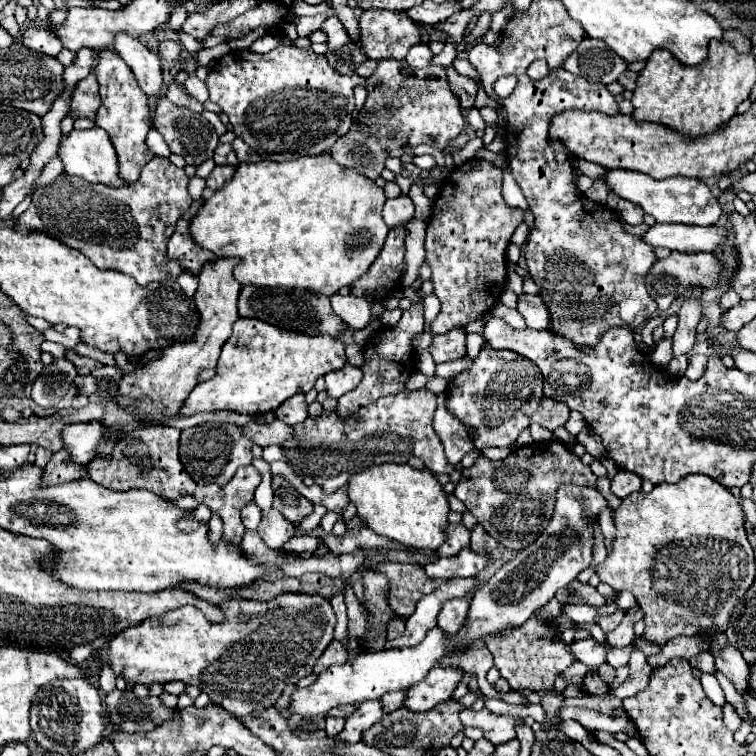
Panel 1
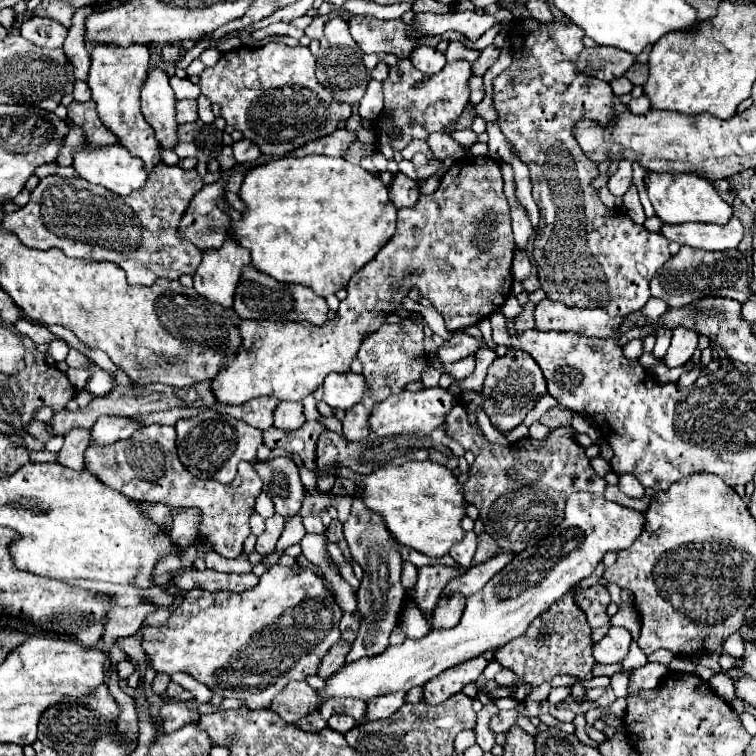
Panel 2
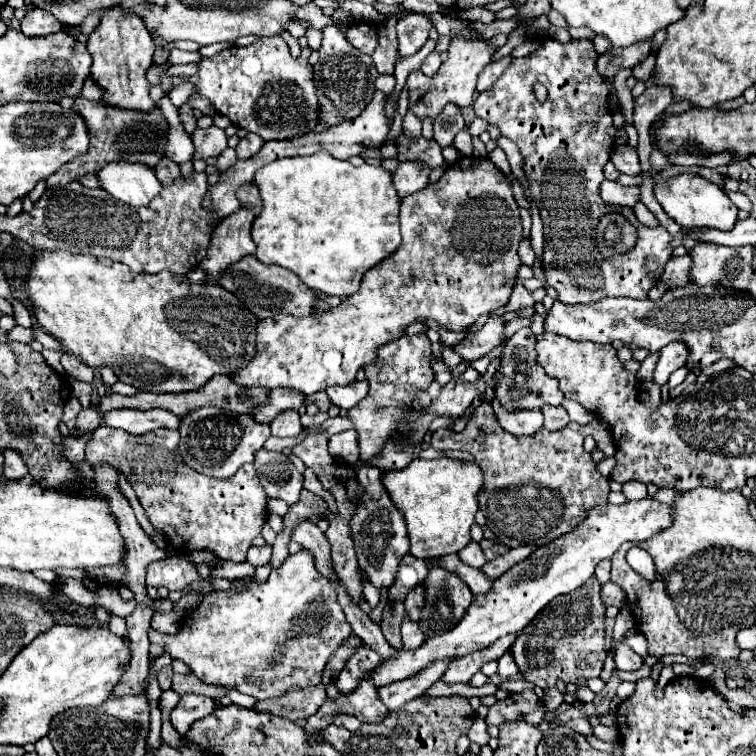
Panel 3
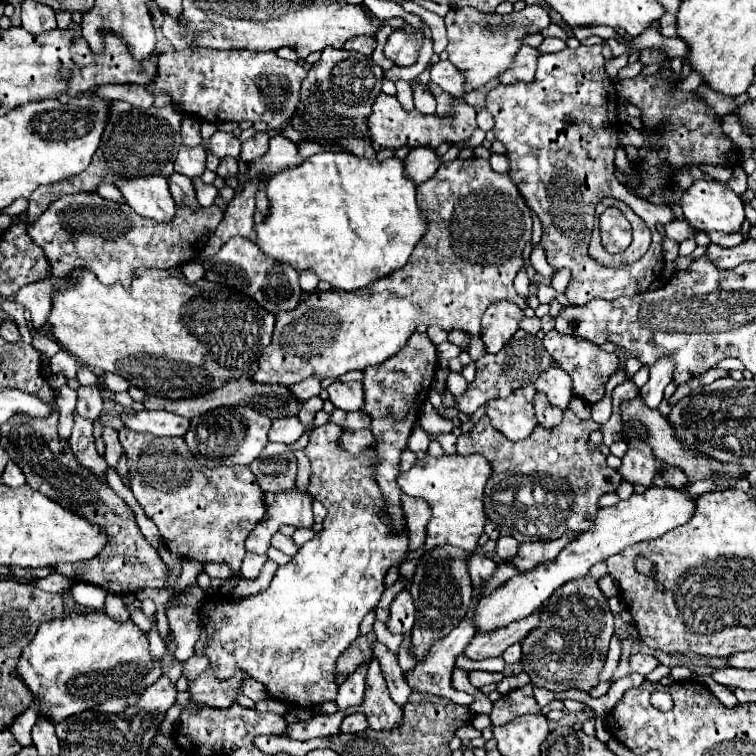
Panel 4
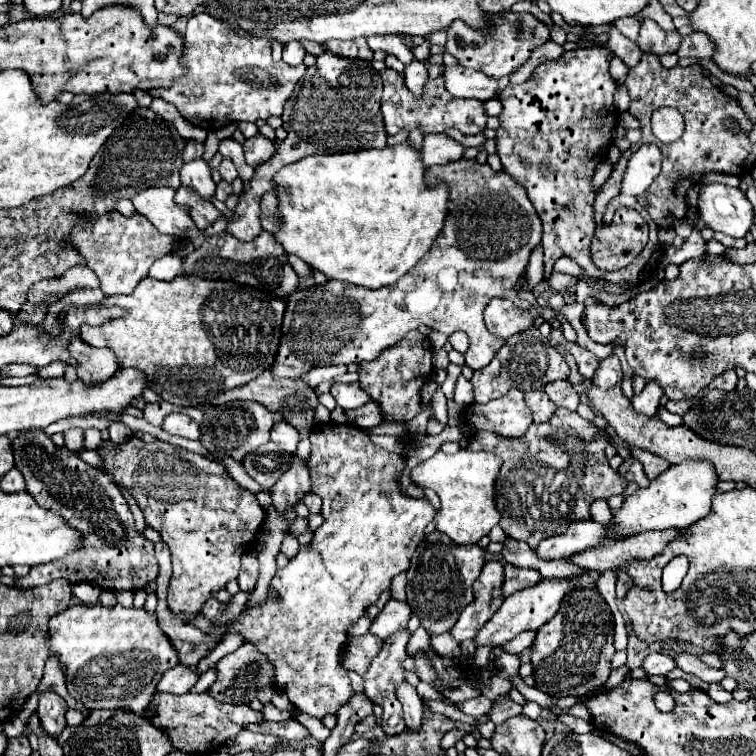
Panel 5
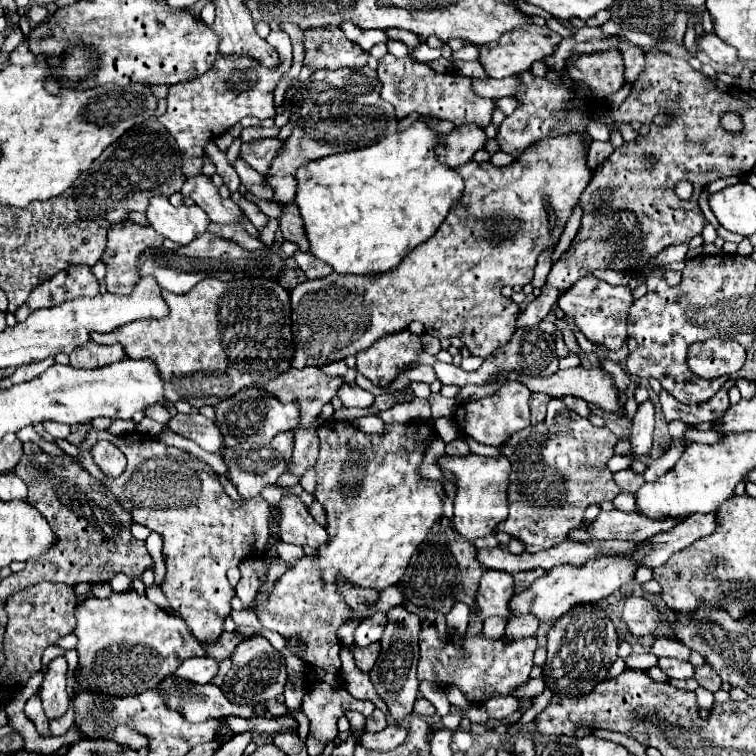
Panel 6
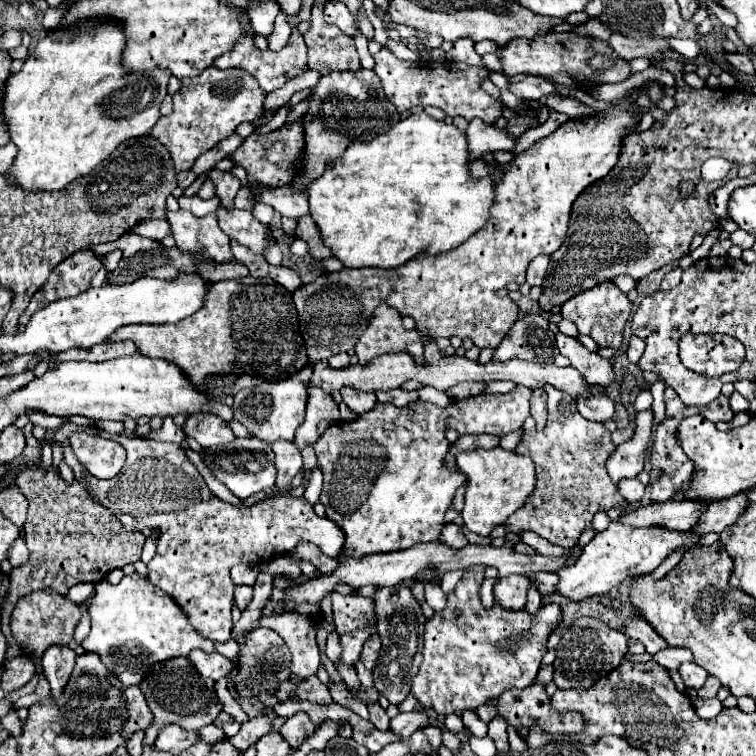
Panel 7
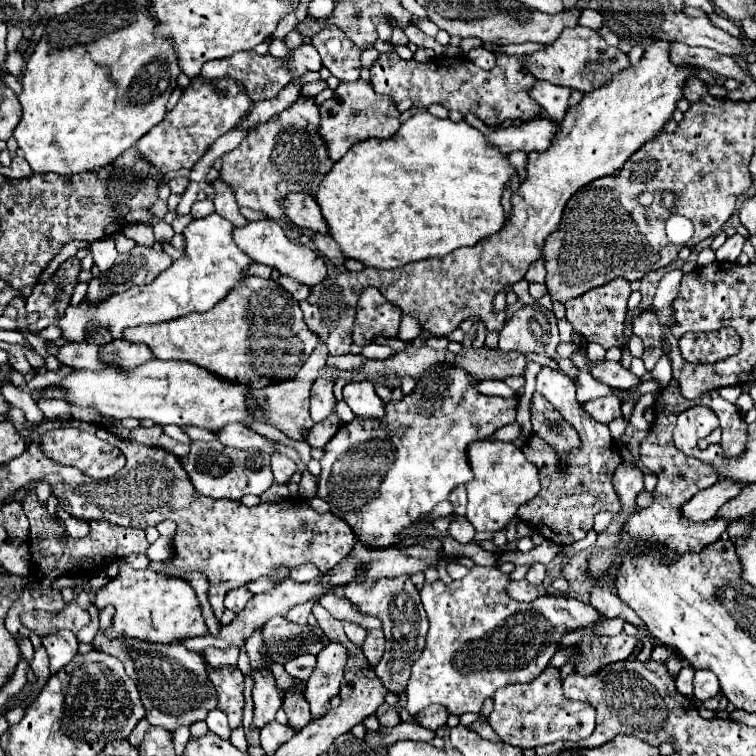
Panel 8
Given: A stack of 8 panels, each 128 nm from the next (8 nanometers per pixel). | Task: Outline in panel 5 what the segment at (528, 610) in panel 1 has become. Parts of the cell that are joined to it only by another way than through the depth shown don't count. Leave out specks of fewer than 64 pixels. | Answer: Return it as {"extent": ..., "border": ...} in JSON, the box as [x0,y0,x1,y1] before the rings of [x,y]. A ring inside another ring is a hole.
{"extent":[608,460,718,540],"border":[[[686,460],[682,464],[670,466],[658,478],[650,482],[648,488],[640,488],[636,494],[628,496],[618,510],[612,510],[608,540],[626,540],[640,532],[648,530],[666,530],[666,528],[686,528],[698,522],[710,512],[712,496],[716,490],[718,476],[710,462],[706,460]]]}

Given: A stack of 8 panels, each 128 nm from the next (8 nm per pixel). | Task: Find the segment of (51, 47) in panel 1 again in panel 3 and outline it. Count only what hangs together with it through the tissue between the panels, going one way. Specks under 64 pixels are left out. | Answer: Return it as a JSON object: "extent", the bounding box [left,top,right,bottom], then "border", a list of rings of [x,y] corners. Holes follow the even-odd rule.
{"extent":[22,8,62,36],"border":[[[34,8],[22,20],[22,32],[26,36],[48,36],[62,30],[62,24],[46,10]]]}

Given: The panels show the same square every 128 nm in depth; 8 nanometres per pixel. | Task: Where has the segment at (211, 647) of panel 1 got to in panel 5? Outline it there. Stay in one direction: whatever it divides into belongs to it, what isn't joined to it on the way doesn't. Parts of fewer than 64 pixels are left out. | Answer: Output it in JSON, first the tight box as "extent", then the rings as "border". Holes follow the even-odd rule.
{"extent":[228,424,436,718],"border":[[[318,424],[310,432],[312,456],[308,462],[312,492],[322,498],[324,524],[314,532],[310,544],[288,562],[286,568],[276,570],[268,600],[258,608],[246,608],[242,618],[230,626],[228,634],[242,634],[244,642],[250,642],[270,658],[274,668],[274,688],[284,692],[288,700],[310,716],[322,718],[324,714],[336,714],[342,704],[352,696],[348,670],[340,664],[340,650],[348,638],[348,628],[356,624],[366,610],[378,600],[378,596],[390,588],[396,574],[410,566],[410,558],[424,538],[424,528],[436,516],[436,508],[428,500],[416,500],[400,494],[396,474],[404,470],[404,456],[390,454],[384,448],[370,442],[370,436],[354,428],[352,424]]]}

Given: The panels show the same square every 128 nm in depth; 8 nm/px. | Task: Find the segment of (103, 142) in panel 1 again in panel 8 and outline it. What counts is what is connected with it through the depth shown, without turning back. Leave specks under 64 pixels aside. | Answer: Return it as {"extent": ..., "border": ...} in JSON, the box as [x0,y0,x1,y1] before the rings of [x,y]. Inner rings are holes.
{"extent":[56,212,252,344],"border":[[[212,212],[206,218],[192,220],[182,232],[186,242],[186,258],[176,260],[168,270],[164,270],[150,284],[136,286],[120,294],[112,294],[98,304],[92,304],[88,302],[88,298],[84,298],[78,306],[68,306],[62,312],[62,316],[58,316],[56,320],[56,326],[60,328],[62,338],[68,344],[90,340],[94,334],[90,332],[92,322],[96,322],[94,330],[108,328],[112,338],[122,338],[122,330],[126,326],[156,324],[156,322],[186,316],[190,312],[210,310],[230,290],[238,286],[238,282],[244,278],[242,270],[252,264],[252,260],[232,240],[232,228],[234,226],[216,212]]]}

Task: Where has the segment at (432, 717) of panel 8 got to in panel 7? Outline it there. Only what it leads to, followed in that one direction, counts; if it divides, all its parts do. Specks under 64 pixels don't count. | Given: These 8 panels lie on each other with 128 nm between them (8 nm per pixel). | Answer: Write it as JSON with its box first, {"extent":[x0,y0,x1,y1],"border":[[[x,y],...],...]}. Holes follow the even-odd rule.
{"extent":[390,712,428,740],"border":[[[404,712],[404,714],[398,714],[396,718],[390,720],[390,730],[402,740],[402,738],[408,738],[412,732],[424,728],[426,724],[428,724],[428,716],[426,714]]]}

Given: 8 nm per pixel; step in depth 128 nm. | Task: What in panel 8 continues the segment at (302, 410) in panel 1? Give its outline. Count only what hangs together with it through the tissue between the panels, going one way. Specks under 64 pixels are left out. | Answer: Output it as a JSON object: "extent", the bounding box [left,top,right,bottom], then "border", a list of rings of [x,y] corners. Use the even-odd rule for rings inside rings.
{"extent":[272,452,298,484],"border":[[[276,452],[276,454],[272,456],[272,472],[274,472],[274,478],[276,478],[278,484],[288,484],[290,478],[292,478],[292,474],[294,474],[296,470],[298,470],[296,462],[290,460],[288,456],[284,456],[284,454],[280,454],[280,452]]]}

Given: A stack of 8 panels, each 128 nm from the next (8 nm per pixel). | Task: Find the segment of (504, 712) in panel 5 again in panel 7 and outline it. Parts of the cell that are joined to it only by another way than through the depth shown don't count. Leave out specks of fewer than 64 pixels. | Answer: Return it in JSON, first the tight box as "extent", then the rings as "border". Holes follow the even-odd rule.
{"extent":[476,704,498,724],"border":[[[484,704],[484,706],[476,708],[476,714],[478,714],[478,718],[480,718],[482,722],[488,724],[492,718],[498,716],[498,706],[496,706],[496,704]]]}

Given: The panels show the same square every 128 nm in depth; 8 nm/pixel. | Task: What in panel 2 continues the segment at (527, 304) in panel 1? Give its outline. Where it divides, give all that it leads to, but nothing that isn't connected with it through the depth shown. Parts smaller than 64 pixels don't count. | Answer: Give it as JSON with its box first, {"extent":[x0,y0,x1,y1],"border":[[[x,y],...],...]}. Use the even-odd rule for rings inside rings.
{"extent":[534,298,622,338],"border":[[[544,298],[542,302],[536,304],[534,310],[534,322],[538,330],[574,330],[590,338],[608,338],[614,334],[614,330],[622,324],[622,316],[608,316],[606,310],[594,308],[594,310],[578,310],[578,308],[568,308],[560,302],[552,302]]]}

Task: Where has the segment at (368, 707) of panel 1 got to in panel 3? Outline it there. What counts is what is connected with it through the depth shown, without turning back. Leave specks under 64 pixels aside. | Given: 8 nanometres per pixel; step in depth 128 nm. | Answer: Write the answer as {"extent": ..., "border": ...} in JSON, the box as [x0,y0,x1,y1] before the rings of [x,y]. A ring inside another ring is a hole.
{"extent":[378,662,448,712],"border":[[[448,662],[430,664],[426,670],[422,670],[420,674],[414,674],[408,680],[400,680],[400,682],[378,688],[378,698],[386,704],[386,708],[390,712],[398,710],[408,700],[414,700],[414,698],[422,696],[434,682],[440,680],[440,676],[444,674],[446,668],[448,668]]]}

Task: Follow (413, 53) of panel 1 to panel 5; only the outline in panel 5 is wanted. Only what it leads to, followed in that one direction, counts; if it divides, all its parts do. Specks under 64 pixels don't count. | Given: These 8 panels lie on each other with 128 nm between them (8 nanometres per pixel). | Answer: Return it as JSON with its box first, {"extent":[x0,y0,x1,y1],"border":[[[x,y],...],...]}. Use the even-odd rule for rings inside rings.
{"extent":[442,66,498,100],"border":[[[446,66],[442,72],[446,90],[452,96],[460,98],[476,98],[476,100],[490,100],[496,96],[498,80],[484,76],[482,72],[476,72],[472,68],[464,66]]]}

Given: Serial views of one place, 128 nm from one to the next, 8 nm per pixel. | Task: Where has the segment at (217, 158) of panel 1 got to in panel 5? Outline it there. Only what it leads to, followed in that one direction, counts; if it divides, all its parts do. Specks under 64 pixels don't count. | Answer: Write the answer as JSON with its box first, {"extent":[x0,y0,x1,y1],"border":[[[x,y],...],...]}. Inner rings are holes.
{"extent":[220,158,238,182],"border":[[[224,158],[222,160],[222,164],[220,164],[220,174],[222,174],[222,178],[226,180],[226,182],[232,182],[236,176],[238,176],[238,172],[236,172],[236,168],[234,168],[234,164],[232,164],[232,160],[228,160],[228,158]]]}

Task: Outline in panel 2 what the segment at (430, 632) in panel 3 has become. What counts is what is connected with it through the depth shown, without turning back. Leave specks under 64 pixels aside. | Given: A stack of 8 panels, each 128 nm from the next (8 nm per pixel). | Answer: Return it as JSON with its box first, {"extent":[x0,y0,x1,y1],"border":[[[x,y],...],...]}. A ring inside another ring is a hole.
{"extent":[430,594,466,628],"border":[[[454,594],[450,598],[442,598],[430,618],[432,628],[454,628],[458,624],[458,620],[462,618],[464,604],[466,604],[466,598],[462,598],[458,594]]]}

